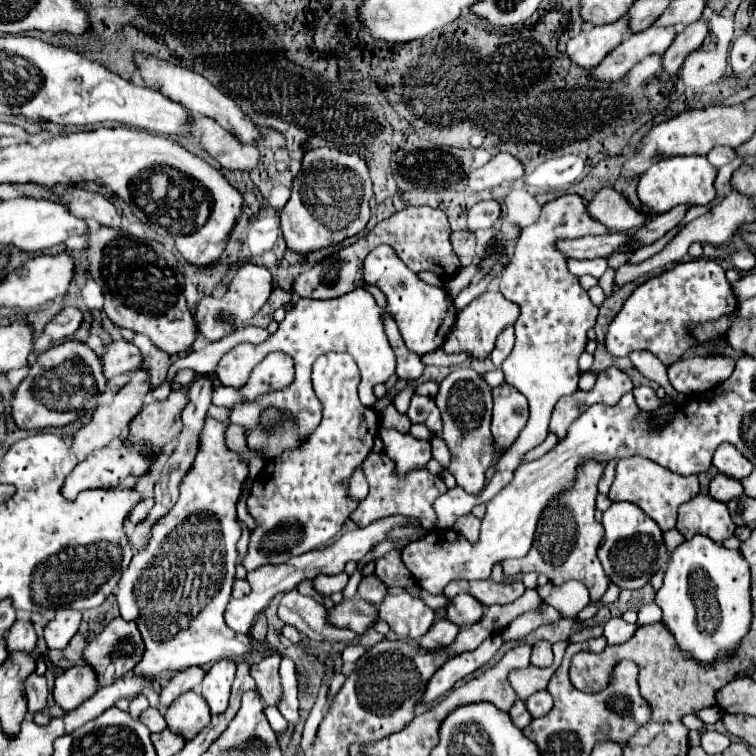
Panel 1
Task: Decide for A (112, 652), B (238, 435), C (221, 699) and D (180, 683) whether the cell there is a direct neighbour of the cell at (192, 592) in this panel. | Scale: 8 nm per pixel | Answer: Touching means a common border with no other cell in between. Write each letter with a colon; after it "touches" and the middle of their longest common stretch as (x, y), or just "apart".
A: touches (140, 637)
B: touches (226, 446)
C: touches (224, 657)
D: touches (183, 669)

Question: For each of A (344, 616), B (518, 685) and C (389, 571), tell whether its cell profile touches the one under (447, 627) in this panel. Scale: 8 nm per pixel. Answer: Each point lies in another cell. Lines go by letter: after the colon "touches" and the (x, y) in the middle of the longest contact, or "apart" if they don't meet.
A: apart
B: apart
C: apart

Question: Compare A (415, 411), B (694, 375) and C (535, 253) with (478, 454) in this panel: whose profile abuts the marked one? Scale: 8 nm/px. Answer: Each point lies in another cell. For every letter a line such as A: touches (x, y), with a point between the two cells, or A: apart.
A: touches (440, 414)
B: apart
C: touches (468, 492)

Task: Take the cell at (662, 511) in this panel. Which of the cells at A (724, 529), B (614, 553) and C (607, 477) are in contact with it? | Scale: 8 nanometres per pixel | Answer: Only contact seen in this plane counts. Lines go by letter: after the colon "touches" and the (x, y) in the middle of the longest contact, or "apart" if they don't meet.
A: touches (681, 505)
B: touches (642, 511)
C: touches (614, 477)

